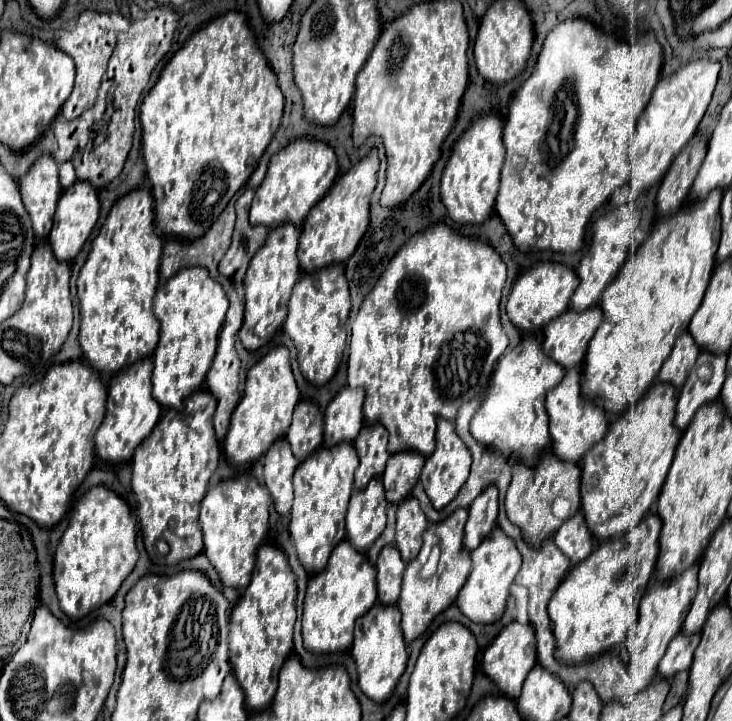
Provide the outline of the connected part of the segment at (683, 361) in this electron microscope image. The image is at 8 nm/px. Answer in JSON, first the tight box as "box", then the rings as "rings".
{"box":[659,333,699,391],"rings":[[[683,333],[675,343],[673,353],[663,363],[659,371],[659,379],[663,383],[671,383],[679,391],[681,385],[685,383],[685,377],[689,375],[689,369],[693,369],[697,355],[699,355],[699,347],[695,345],[693,337],[689,333]]]}

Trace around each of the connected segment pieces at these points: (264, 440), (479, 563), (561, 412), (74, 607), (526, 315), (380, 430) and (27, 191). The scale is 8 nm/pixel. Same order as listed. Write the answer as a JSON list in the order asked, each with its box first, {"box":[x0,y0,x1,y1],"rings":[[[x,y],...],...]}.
[{"box":[223,345,299,467],"rings":[[[283,345],[275,347],[247,373],[245,395],[241,397],[237,409],[233,411],[231,425],[223,441],[227,461],[239,467],[239,465],[251,465],[261,455],[265,455],[269,451],[269,445],[273,445],[273,441],[285,437],[285,429],[289,429],[289,421],[297,401],[299,391],[291,373],[289,349]]]},{"box":[457,527,521,625],"rings":[[[499,527],[491,531],[491,535],[471,553],[471,573],[467,583],[457,595],[457,607],[459,611],[469,617],[473,623],[489,625],[495,623],[503,617],[507,599],[509,599],[509,589],[513,585],[513,579],[521,567],[521,555],[515,547],[515,541],[501,533]]]},{"box":[547,369,607,463],"rings":[[[569,369],[563,381],[547,395],[547,413],[551,421],[551,437],[553,437],[553,453],[567,463],[581,463],[583,455],[605,437],[607,419],[599,405],[585,403],[581,397],[581,373],[579,369]]]},{"box":[53,485,137,621],"rings":[[[103,485],[89,489],[75,503],[69,527],[55,551],[53,579],[61,611],[77,621],[93,609],[109,603],[123,579],[133,571],[137,559],[137,517],[129,505],[115,491]]]},{"box":[505,263,577,333],"rings":[[[539,263],[515,281],[505,305],[507,317],[519,331],[533,333],[543,329],[549,321],[553,321],[553,317],[559,317],[569,309],[569,297],[573,295],[573,289],[577,289],[577,273],[573,269],[559,263]]]},{"box":[353,423,389,489],"rings":[[[381,423],[365,425],[353,445],[359,457],[359,467],[355,471],[355,489],[365,489],[373,477],[381,477],[385,471],[385,463],[389,459],[387,429]]]},{"box":[19,155,61,241],"rings":[[[51,155],[39,157],[31,171],[19,181],[23,205],[33,221],[37,241],[47,241],[53,227],[53,215],[61,197],[59,165]]]}]

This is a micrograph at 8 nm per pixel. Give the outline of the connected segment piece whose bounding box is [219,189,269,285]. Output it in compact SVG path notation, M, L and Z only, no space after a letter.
M247 189L239 199L237 199L237 223L233 231L231 245L225 253L225 257L219 263L219 273L233 283L243 283L245 271L257 249L265 243L269 229L267 227L251 227L249 223L249 207L253 199L253 189Z

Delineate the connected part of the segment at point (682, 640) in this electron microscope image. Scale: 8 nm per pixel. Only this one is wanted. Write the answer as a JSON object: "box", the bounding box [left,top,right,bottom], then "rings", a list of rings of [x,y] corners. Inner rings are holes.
{"box":[659,633,699,679],"rings":[[[679,633],[667,647],[665,657],[659,663],[659,675],[663,679],[671,679],[679,671],[687,671],[693,661],[693,651],[699,645],[699,635],[683,635]]]}

